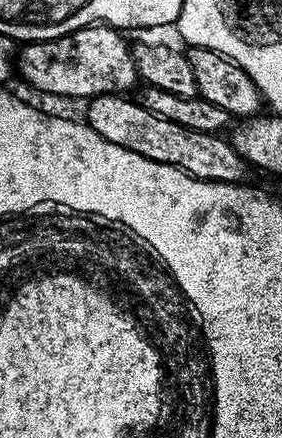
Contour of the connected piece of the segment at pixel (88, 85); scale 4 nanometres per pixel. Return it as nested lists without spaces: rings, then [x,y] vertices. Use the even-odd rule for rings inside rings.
[[[91,24],[89,28],[79,28],[76,32],[71,32],[65,36],[59,36],[53,40],[37,40],[35,42],[28,42],[23,45],[24,48],[19,49],[18,52],[18,76],[25,80],[32,88],[37,88],[40,92],[45,92],[48,96],[84,96],[83,98],[91,98],[93,96],[111,96],[113,94],[124,94],[129,90],[127,88],[135,89],[138,84],[138,77],[136,74],[136,67],[132,61],[132,49],[130,47],[129,41],[124,41],[125,33],[123,31],[117,30],[115,28],[109,28],[106,24]]]

